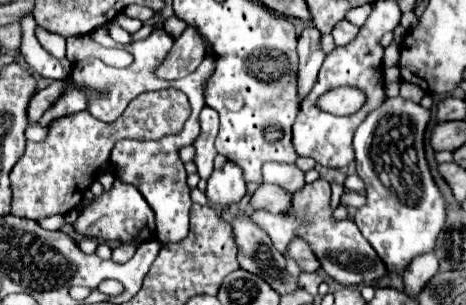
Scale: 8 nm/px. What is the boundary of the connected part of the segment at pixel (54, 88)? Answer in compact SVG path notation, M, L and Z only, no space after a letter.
M53 82L49 84L47 88L43 90L37 90L31 100L29 100L29 106L27 106L27 118L29 118L29 124L35 124L43 112L53 104L53 100L57 100L57 96L65 90L65 84L63 82Z

